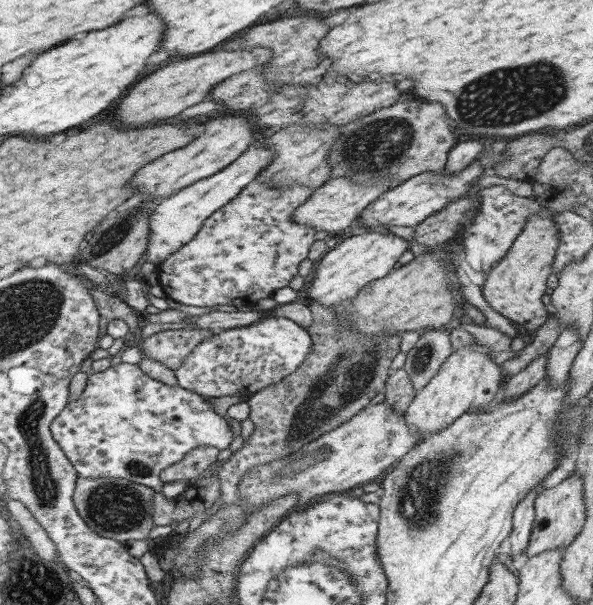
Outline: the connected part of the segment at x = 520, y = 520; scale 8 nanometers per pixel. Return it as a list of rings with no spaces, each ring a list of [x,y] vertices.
[[[544,480],[537,485],[536,489],[530,490],[526,497],[514,508],[513,528],[508,536],[511,549],[510,559],[512,561],[518,558],[518,555],[525,553],[532,526],[535,522],[534,502],[538,491],[542,491],[542,487],[546,487]]]

